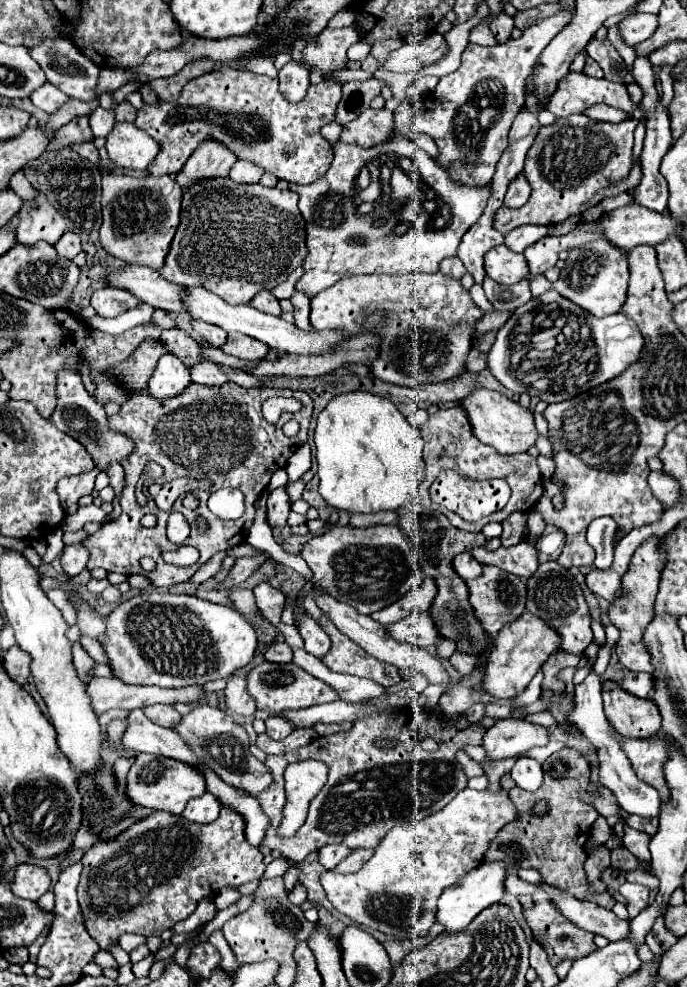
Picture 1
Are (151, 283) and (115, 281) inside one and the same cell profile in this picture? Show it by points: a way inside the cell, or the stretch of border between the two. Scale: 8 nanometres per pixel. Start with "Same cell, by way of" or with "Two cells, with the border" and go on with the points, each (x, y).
Same cell, by way of (133, 282)

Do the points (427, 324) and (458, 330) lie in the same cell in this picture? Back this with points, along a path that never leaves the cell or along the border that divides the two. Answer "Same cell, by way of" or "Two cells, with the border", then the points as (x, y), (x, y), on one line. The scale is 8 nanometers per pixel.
Same cell, by way of (443, 324)

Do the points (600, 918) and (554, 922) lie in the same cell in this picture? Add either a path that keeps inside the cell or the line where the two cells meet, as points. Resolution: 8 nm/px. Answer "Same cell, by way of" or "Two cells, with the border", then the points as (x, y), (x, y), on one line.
Two cells, with the border (542, 891), (551, 897), (552, 905), (568, 921), (575, 923), (576, 927), (584, 929), (584, 931), (595, 934)

